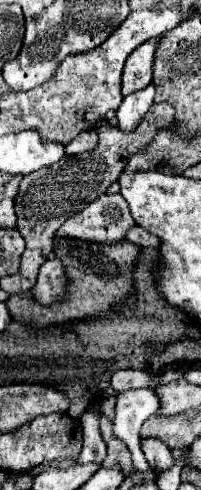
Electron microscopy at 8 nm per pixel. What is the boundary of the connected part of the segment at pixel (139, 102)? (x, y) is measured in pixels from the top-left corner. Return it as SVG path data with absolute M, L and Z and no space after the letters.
M149 84L147 88L143 88L139 92L133 92L133 94L125 96L119 110L117 110L119 128L123 128L123 130L137 128L137 124L141 122L141 118L145 116L149 106L153 104L153 96L155 96L153 84Z

